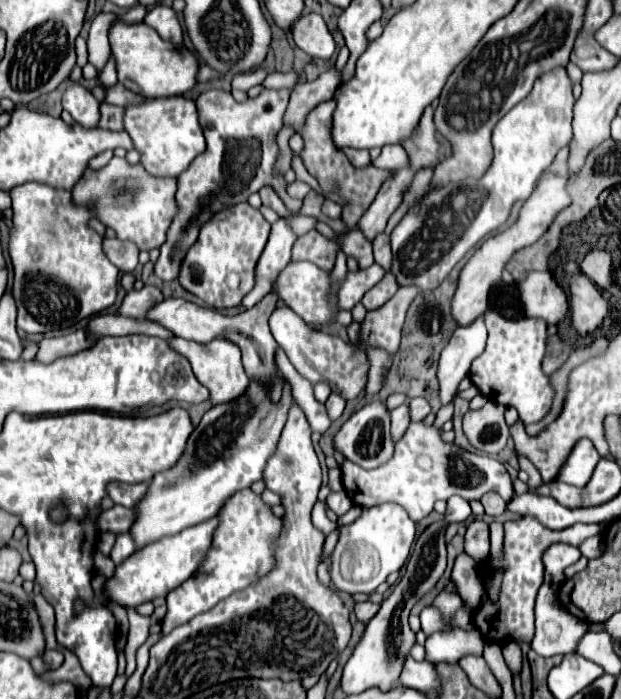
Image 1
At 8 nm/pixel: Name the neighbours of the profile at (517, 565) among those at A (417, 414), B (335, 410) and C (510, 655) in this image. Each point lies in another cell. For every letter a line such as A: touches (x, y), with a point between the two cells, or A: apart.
A: apart
B: apart
C: touches (512, 639)

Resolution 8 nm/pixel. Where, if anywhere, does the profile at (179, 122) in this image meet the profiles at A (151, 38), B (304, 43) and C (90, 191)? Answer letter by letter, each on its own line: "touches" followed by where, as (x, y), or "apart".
A: touches (164, 97)
B: apart
C: touches (153, 175)

